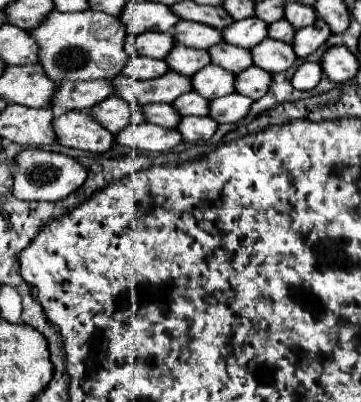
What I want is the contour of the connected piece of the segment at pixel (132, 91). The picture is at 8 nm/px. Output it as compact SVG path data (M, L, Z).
M168 71L166 75L150 81L138 81L128 75L116 75L112 81L116 85L116 95L138 107L148 103L172 103L184 95L184 91L192 91L190 77L176 71Z

